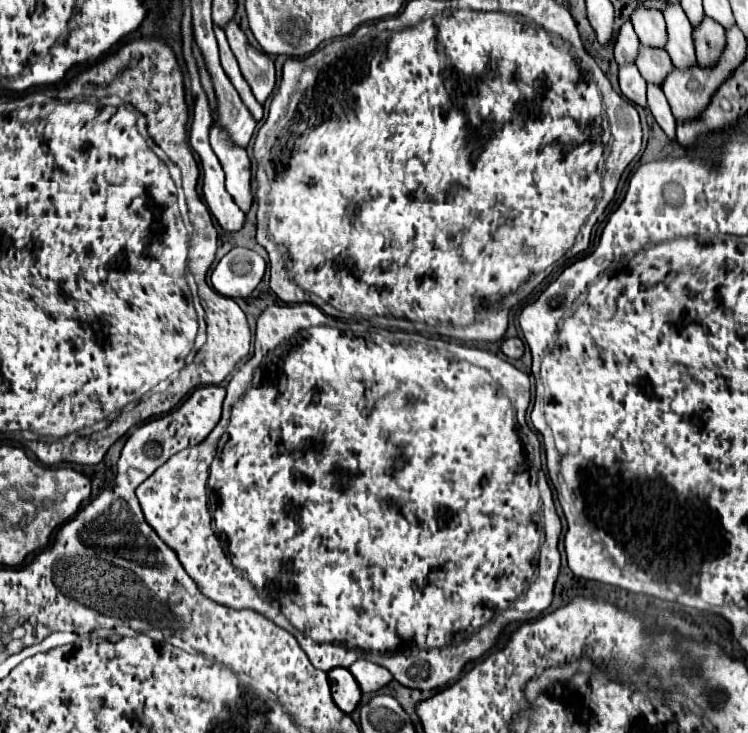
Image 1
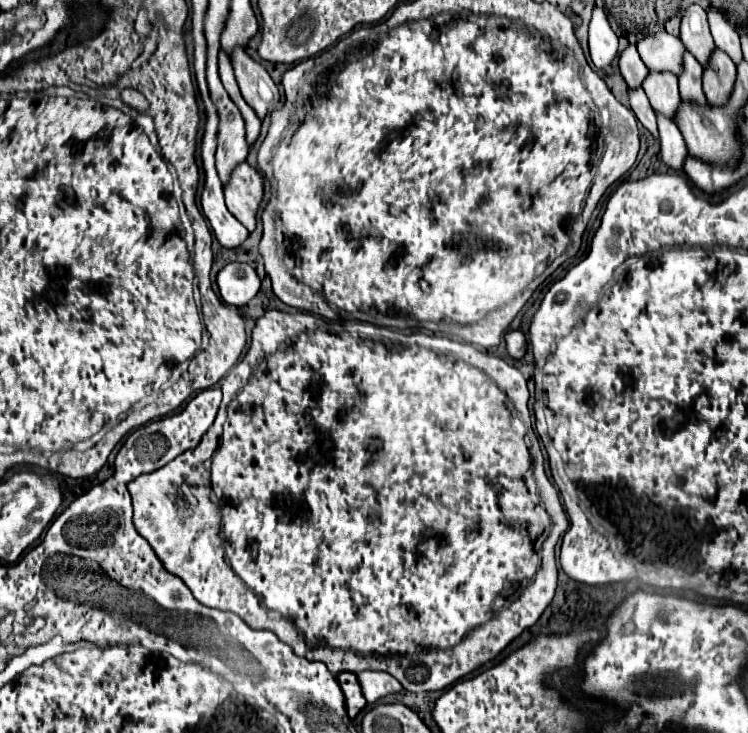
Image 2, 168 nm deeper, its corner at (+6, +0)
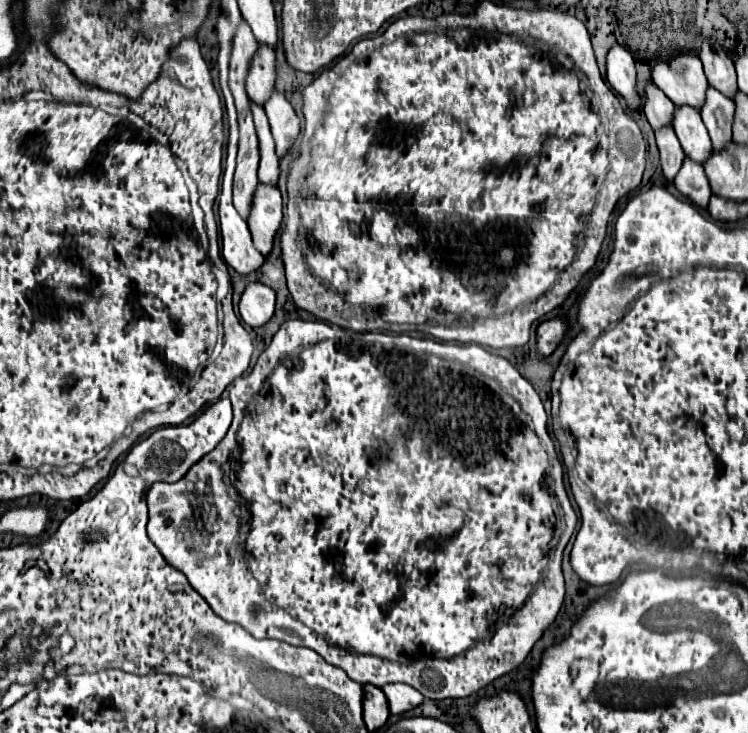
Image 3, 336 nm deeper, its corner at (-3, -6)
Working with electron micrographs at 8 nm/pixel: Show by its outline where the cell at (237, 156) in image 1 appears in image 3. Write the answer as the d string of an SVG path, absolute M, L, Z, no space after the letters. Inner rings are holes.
M258 186L248 226L256 250L264 256L270 256L274 248L274 238L282 228L282 206L282 196L276 186Z

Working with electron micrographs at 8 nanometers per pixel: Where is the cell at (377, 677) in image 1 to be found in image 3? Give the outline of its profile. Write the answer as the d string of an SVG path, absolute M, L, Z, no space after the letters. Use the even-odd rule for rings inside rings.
M386 684L382 690L384 690L386 698L388 698L390 712L394 716L400 716L400 714L420 706L422 700L424 700L424 696L418 690L414 690L412 686L408 686L408 684Z

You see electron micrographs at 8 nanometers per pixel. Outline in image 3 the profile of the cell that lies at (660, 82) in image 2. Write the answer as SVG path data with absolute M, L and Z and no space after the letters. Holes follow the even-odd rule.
M690 106L676 108L674 132L676 132L686 156L694 158L694 162L704 164L704 158L708 158L708 154L712 154L712 142L710 142L708 130L706 130L698 110L694 110Z

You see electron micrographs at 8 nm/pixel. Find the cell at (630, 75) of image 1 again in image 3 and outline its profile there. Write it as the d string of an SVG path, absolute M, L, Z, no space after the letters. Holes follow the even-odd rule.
M662 128L656 130L656 144L660 150L660 162L662 162L662 172L668 182L674 182L682 162L684 162L684 150L674 134L672 128Z

